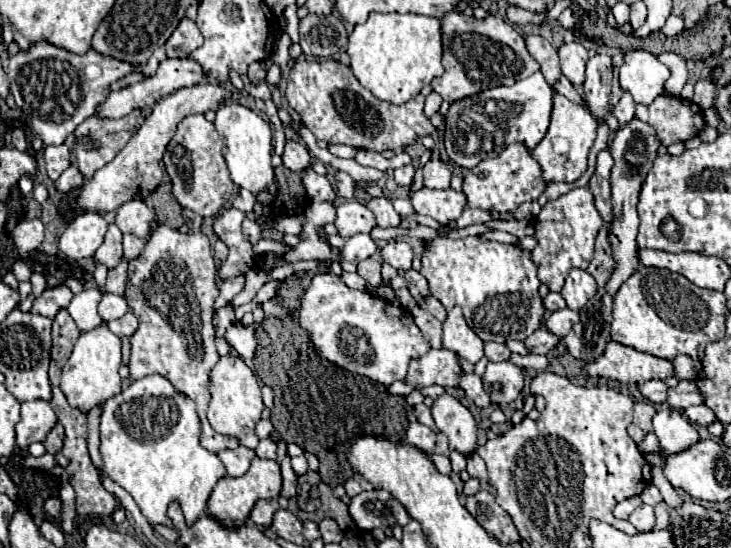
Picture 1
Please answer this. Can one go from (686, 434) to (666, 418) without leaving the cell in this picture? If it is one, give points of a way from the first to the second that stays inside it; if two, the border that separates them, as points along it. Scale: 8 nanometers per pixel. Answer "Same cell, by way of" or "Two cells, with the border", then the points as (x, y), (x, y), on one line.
Same cell, by way of (674, 426)

